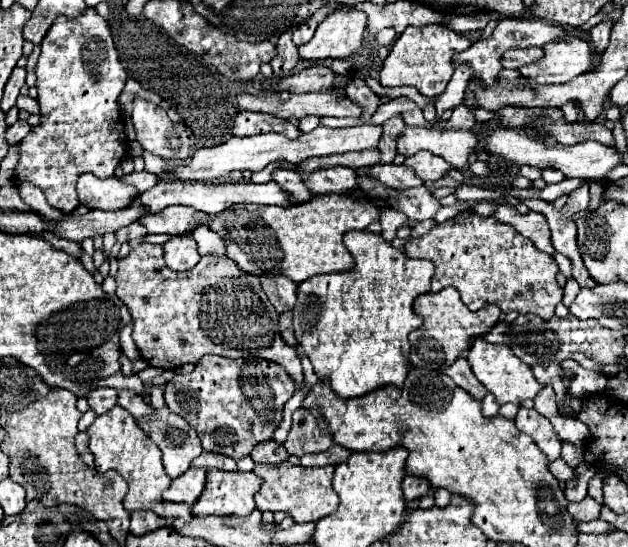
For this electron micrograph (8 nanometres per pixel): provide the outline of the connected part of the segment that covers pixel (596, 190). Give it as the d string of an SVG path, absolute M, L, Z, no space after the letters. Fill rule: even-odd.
M598 182L590 183L590 202L589 209L591 211L596 210L599 207L600 199L602 197L604 188Z

